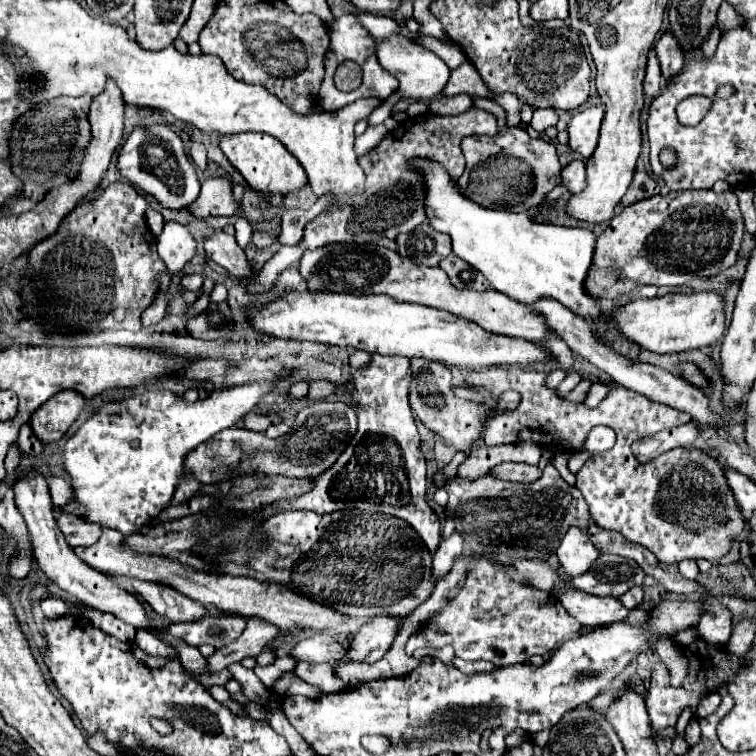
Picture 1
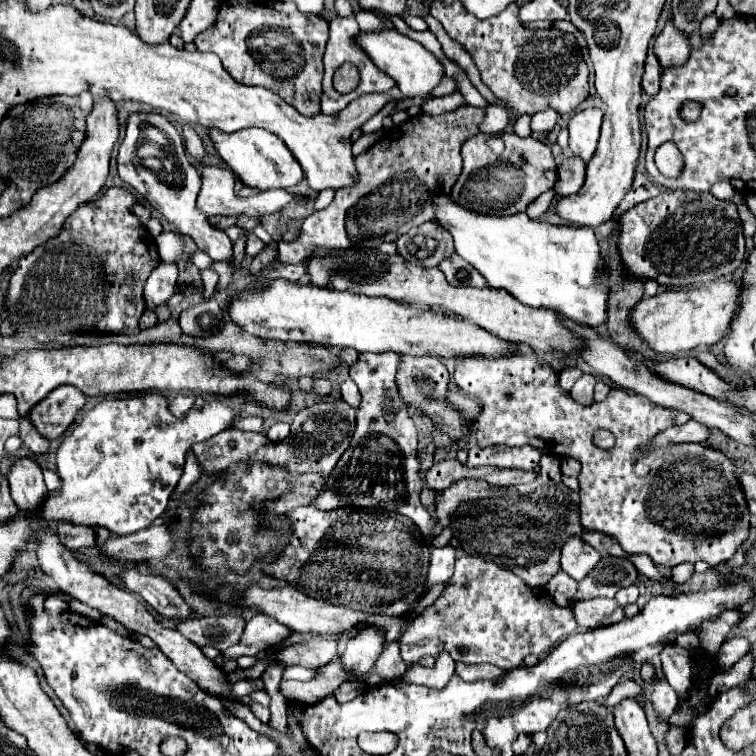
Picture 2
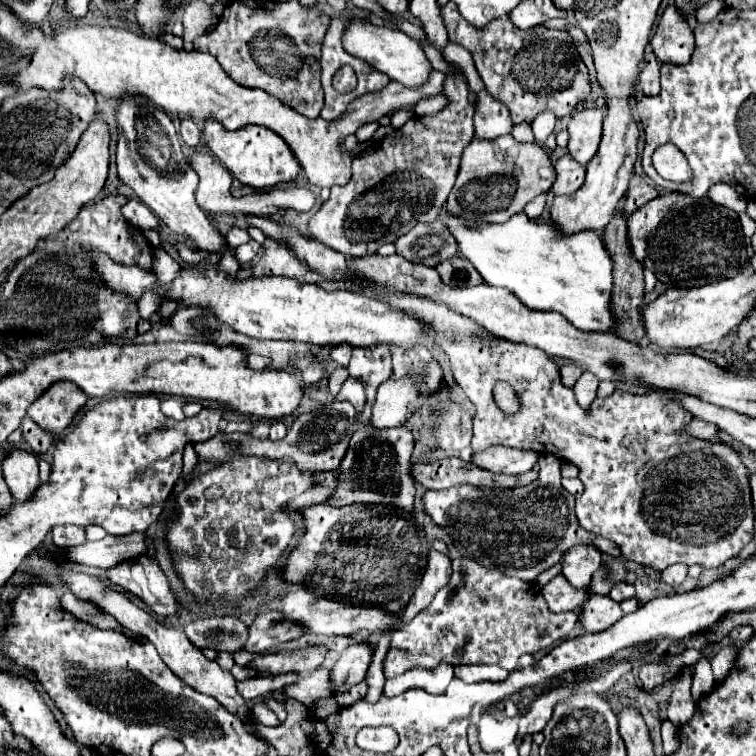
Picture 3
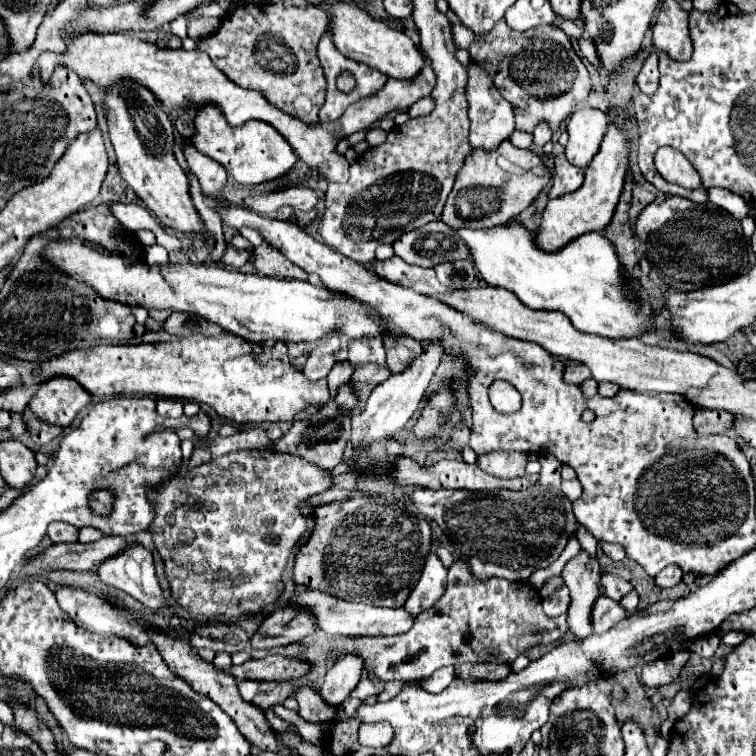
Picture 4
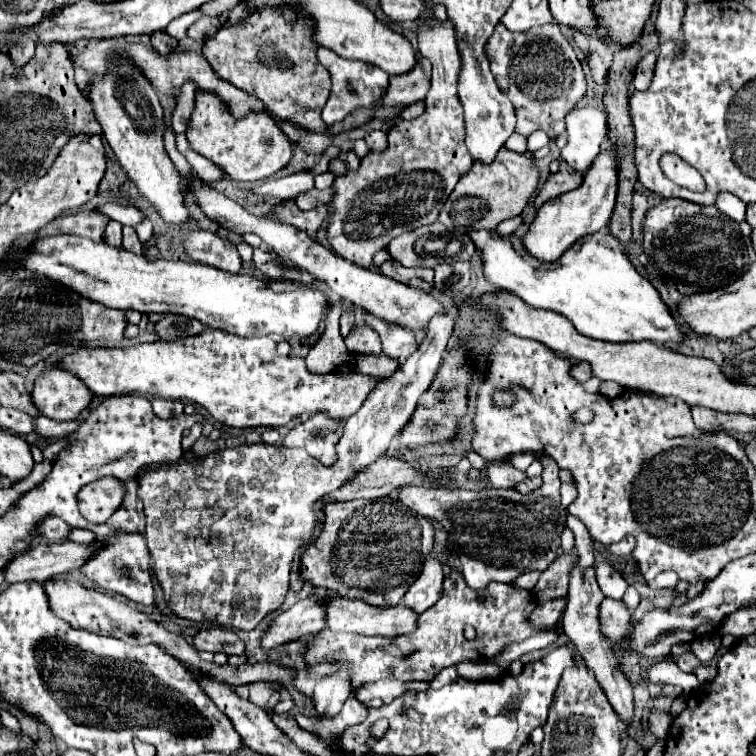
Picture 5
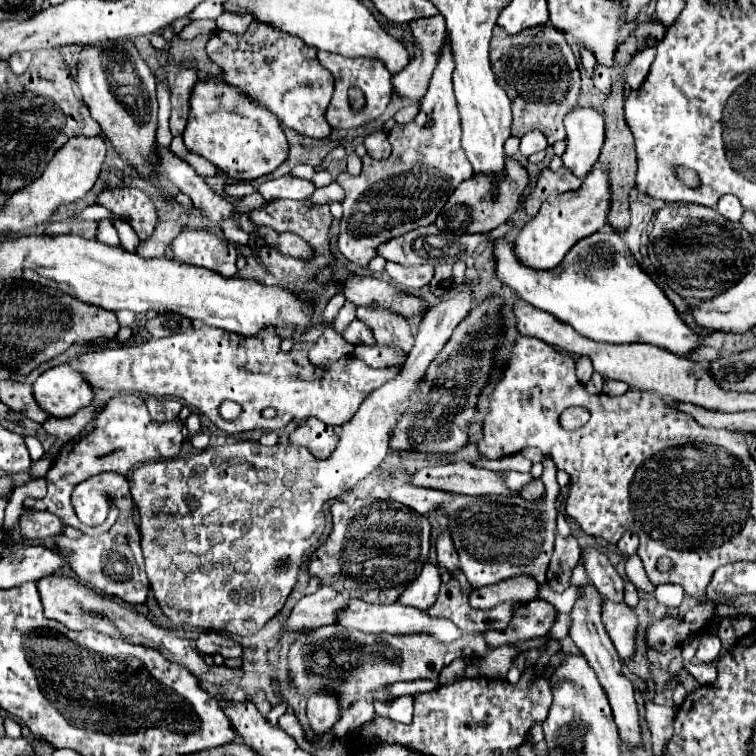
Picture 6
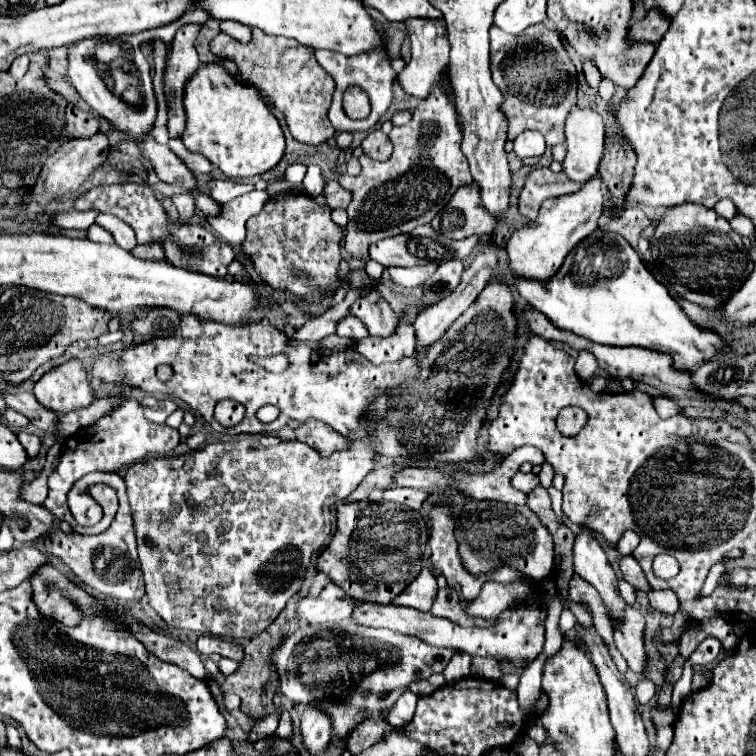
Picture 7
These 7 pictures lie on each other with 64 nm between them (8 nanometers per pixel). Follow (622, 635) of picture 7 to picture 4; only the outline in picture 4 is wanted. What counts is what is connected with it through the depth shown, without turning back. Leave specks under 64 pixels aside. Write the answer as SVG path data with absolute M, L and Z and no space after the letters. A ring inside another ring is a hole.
M600 596L598 604L594 604L594 632L602 634L608 632L616 622L626 618L626 610L620 606L620 602L614 602L608 596Z

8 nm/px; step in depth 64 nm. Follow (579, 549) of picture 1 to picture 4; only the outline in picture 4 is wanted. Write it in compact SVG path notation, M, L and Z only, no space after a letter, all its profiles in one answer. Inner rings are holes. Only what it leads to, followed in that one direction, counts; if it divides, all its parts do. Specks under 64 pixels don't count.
M586 552L574 556L562 570L562 578L570 590L570 608L568 632L574 640L582 642L592 636L592 610L600 592L600 566L596 558L590 558Z

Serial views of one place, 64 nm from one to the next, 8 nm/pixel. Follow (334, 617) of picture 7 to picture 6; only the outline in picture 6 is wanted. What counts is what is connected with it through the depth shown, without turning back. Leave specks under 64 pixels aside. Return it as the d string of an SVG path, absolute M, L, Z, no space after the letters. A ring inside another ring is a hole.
M322 586L316 594L298 600L284 626L284 634L302 632L304 628L320 628L324 624L334 624L338 614L346 608L348 608L346 596L336 592L332 586Z

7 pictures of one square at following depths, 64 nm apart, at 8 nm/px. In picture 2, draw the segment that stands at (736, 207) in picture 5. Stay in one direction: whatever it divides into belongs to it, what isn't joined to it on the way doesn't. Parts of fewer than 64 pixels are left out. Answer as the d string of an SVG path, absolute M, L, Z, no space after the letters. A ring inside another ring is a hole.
M716 182L712 188L710 188L710 194L716 196L718 200L726 200L726 202L734 202L736 206L740 206L744 202L744 198L734 190L734 186L730 182Z

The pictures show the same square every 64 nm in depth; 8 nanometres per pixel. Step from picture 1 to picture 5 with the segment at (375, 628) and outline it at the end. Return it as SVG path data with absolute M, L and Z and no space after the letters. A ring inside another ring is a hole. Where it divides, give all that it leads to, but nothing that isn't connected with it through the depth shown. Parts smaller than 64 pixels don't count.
M340 670L328 678L318 680L312 694L316 718L318 720L336 718L348 696L350 696L350 680L346 670Z

